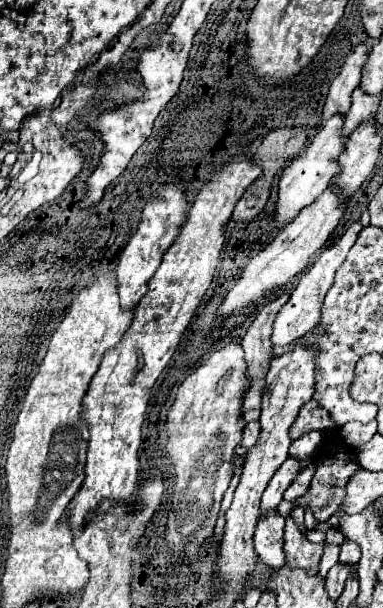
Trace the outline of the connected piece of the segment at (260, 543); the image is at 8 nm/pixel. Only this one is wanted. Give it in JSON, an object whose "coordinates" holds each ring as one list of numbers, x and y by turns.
{"coordinates":[[275,509,275,513,259,515,255,535,253,535,255,551,257,551,259,559,273,569,285,565,283,529,285,529,285,519,279,515,277,509]]}

